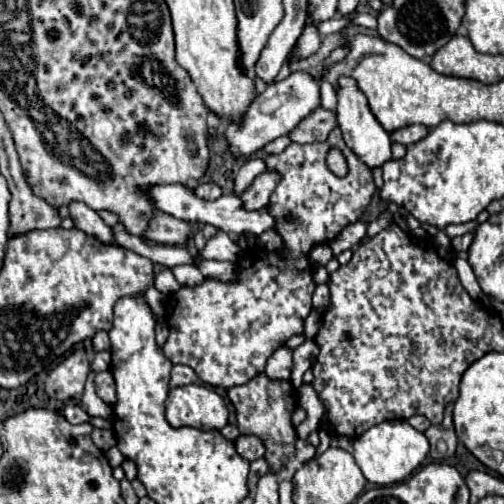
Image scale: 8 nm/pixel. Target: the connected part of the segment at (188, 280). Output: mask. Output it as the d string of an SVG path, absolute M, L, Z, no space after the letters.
M177 265L177 267L173 267L171 271L173 271L175 279L177 279L181 285L199 285L201 281L205 279L205 277L201 275L201 271L199 271L197 267L193 267L193 265Z

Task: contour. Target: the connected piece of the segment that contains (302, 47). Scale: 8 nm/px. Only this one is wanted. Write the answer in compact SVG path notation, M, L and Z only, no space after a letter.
M307 19L307 27L305 27L303 35L301 35L301 37L299 37L299 41L297 41L295 59L303 59L303 57L313 55L313 53L319 49L319 45L321 45L321 41L319 41L317 27Z

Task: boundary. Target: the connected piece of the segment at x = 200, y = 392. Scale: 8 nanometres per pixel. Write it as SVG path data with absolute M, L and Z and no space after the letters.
M191 383L175 387L169 391L165 417L173 427L197 427L197 429L223 429L227 425L227 405L225 399L215 393L215 389Z

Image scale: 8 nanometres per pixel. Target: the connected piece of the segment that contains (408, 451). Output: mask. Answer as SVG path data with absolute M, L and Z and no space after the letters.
M403 419L383 421L379 425L367 429L353 443L353 457L355 457L357 465L361 467L365 479L371 483L377 483L377 485L393 485L393 483L407 479L425 461L427 453L429 453L427 437L421 431L413 429Z

